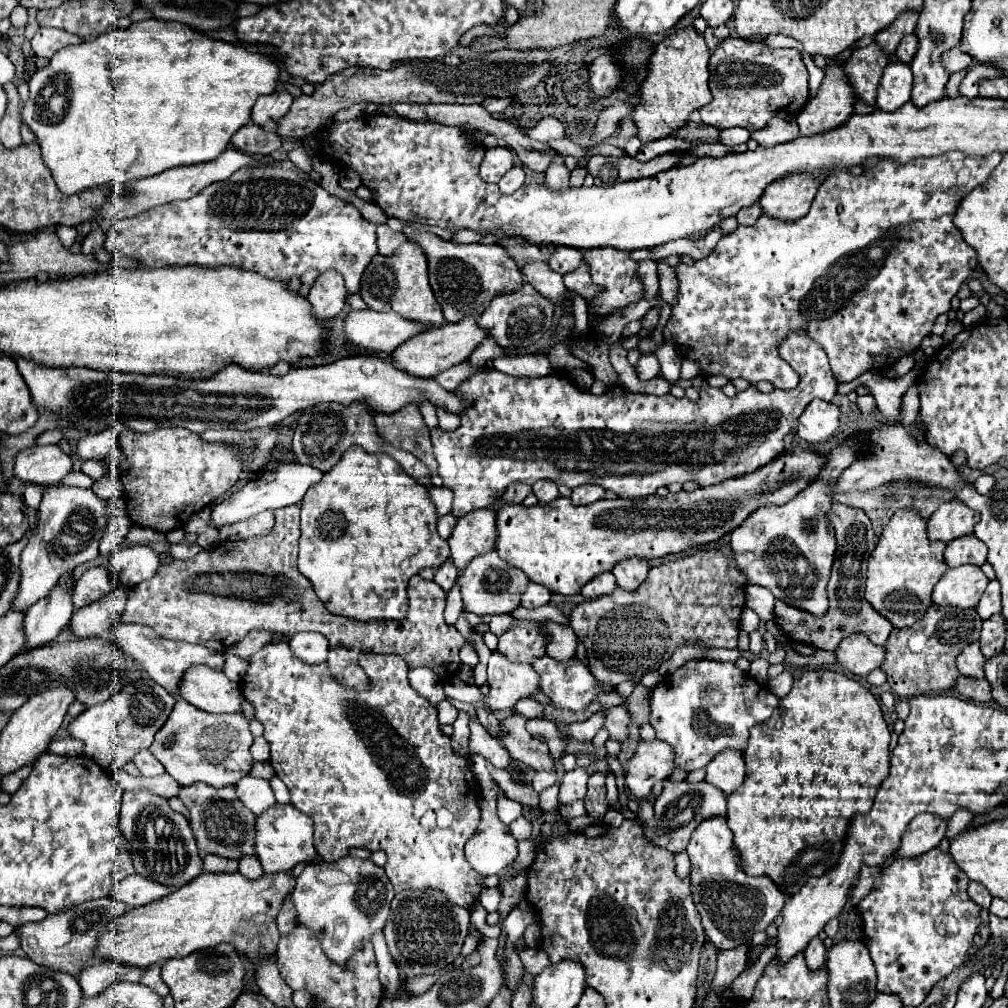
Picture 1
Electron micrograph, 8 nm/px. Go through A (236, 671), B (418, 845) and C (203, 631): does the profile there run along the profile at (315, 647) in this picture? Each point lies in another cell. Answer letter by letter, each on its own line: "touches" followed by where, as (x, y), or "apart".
A: apart
B: touches (300, 657)
C: touches (320, 634)

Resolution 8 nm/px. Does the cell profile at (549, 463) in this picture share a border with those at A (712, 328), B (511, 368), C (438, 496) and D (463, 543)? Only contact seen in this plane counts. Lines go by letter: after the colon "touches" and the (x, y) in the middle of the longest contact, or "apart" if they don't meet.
A: touches (793, 368)
B: touches (506, 374)
C: touches (452, 492)
D: touches (478, 509)

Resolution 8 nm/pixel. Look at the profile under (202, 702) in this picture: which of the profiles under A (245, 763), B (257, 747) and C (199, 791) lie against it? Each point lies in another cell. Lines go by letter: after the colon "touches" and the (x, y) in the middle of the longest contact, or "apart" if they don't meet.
A: touches (206, 711)
B: apart
C: apart

